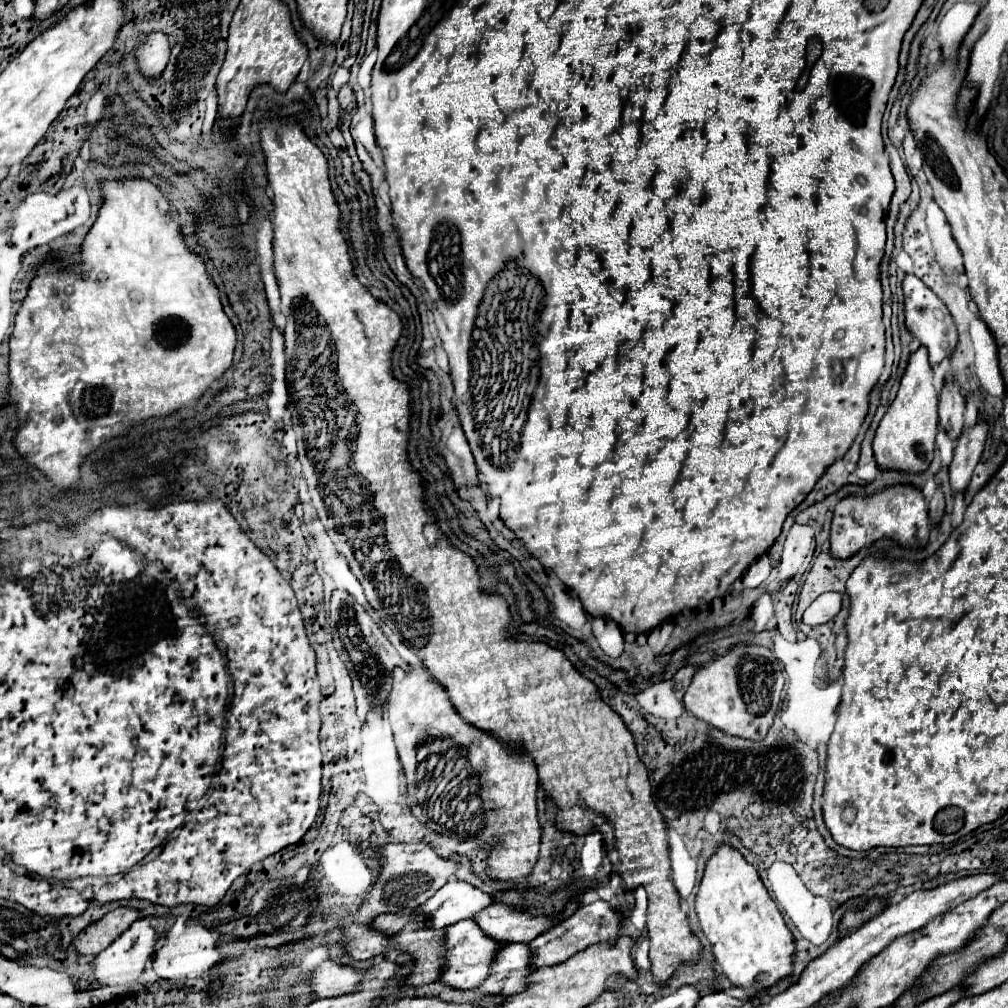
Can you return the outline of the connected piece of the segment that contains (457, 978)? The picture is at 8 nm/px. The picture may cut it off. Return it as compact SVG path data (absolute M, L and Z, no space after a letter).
M465 919L461 923L447 927L447 963L443 967L441 981L449 987L459 987L459 989L479 987L483 979L487 979L487 973L491 973L491 967L495 967L495 955L503 947L505 947L503 943L487 939L487 935L479 931L479 925L473 919Z

